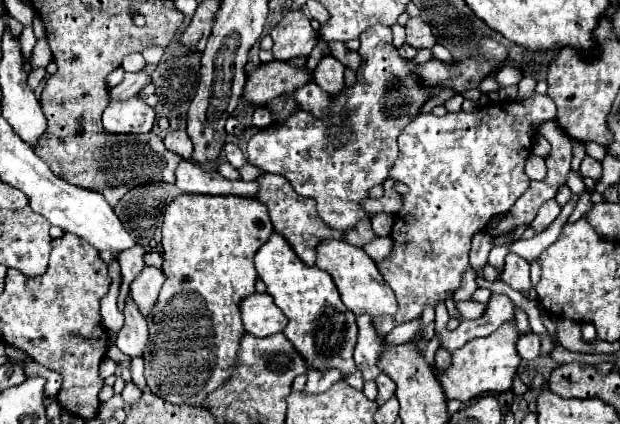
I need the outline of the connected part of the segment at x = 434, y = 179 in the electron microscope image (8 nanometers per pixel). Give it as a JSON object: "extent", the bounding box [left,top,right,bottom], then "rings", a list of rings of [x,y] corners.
{"extent":[374,94,556,334],"rings":[[[534,94],[528,98],[528,108],[524,102],[500,102],[478,108],[476,112],[448,112],[446,116],[420,114],[410,122],[398,138],[400,156],[390,172],[390,178],[408,184],[408,194],[404,194],[404,206],[394,216],[394,228],[390,238],[394,240],[394,250],[390,258],[378,264],[384,280],[396,292],[400,312],[396,316],[378,316],[374,326],[380,334],[388,334],[396,324],[422,316],[424,304],[436,306],[446,294],[460,286],[460,276],[468,268],[470,240],[476,232],[484,230],[492,218],[508,212],[514,202],[528,188],[528,176],[524,172],[526,158],[530,156],[536,118],[554,118],[556,104],[550,96]]]}

